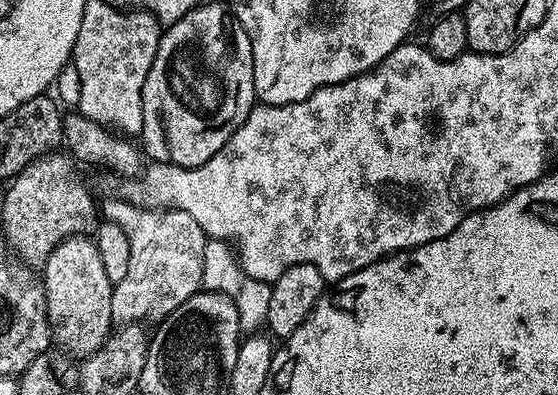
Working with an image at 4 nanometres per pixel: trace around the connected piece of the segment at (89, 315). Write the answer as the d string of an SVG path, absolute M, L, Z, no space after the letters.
M89 235L69 236L48 254L40 275L46 288L48 322L53 343L75 357L85 358L106 341L112 331L112 294L115 284L104 271L97 243Z

